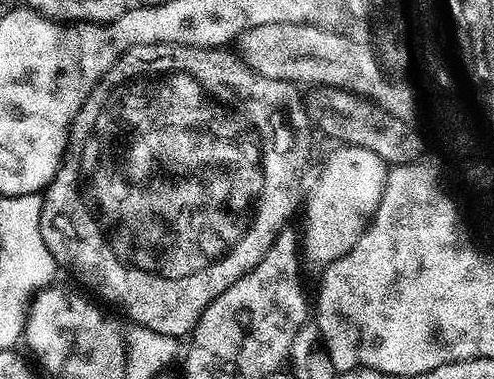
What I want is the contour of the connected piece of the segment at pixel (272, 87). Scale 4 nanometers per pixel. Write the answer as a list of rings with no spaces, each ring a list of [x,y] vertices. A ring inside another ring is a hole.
[[[135,45],[120,55],[117,63],[113,63],[113,67],[109,67],[106,75],[93,87],[81,111],[77,111],[59,170],[42,194],[41,239],[56,266],[60,270],[68,269],[85,288],[92,289],[100,297],[100,302],[116,305],[128,317],[128,322],[161,331],[161,335],[186,338],[201,319],[205,307],[209,307],[221,291],[237,283],[241,275],[261,263],[277,235],[288,228],[287,219],[291,211],[298,210],[301,205],[299,172],[307,161],[306,129],[309,129],[309,122],[300,108],[295,107],[291,113],[293,91],[288,82],[265,79],[265,75],[257,75],[234,56],[231,57],[213,47],[191,49],[188,45],[173,45],[170,49],[166,45]]]

